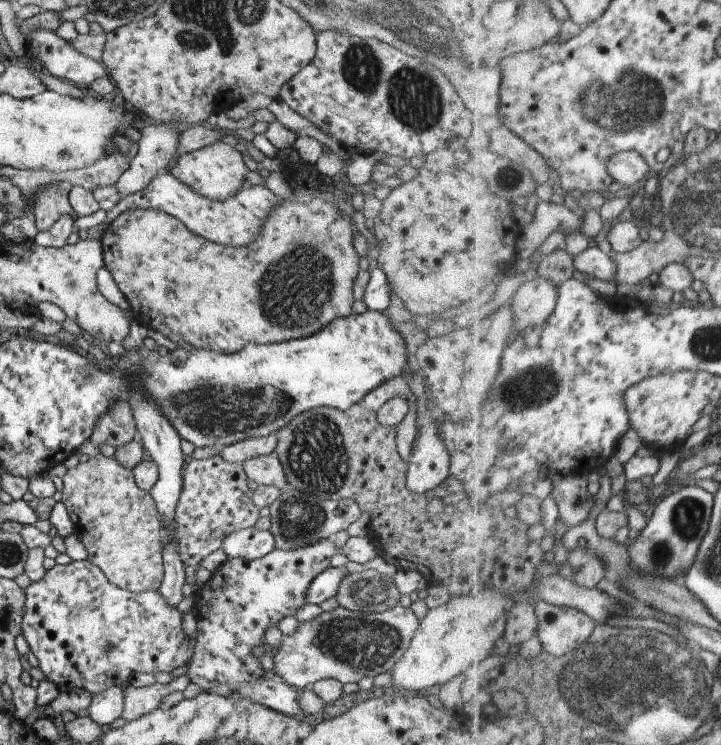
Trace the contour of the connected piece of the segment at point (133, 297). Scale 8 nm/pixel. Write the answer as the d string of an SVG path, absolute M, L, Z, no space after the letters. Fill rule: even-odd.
M294 159L293 163L283 161L288 175L284 175L285 179L295 182L295 188L291 192L289 200L279 199L279 204L271 210L271 214L267 214L267 218L263 220L259 234L255 238L255 242L249 242L245 248L229 248L229 246L219 246L219 244L211 244L204 238L191 234L187 227L179 222L176 218L165 214L157 209L133 208L120 213L102 232L100 236L100 244L102 248L102 261L107 271L111 274L118 290L121 291L125 300L129 304L129 310L133 313L133 320L137 321L141 326L146 326L155 332L159 332L171 342L179 344L190 344L195 348L205 348L205 350L213 350L221 354L235 354L239 352L247 343L254 342L257 344L273 344L293 340L293 338L301 338L301 336L311 336L317 330L321 330L323 326L327 326L329 322L334 321L337 317L345 317L351 315L351 304L354 301L352 296L352 286L355 276L360 268L357 267L358 254L353 250L353 238L357 234L357 229L351 219L343 218L337 210L336 198L333 198L331 192L327 192L321 184L319 173L314 169L311 173L305 172L305 166L300 160Z

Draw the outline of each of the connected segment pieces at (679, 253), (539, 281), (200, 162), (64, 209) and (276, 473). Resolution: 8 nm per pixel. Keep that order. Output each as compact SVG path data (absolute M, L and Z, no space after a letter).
M675 238L648 239L639 248L625 254L611 252L617 262L617 287L621 284L641 284L651 274L661 274L673 263L687 262L687 246L675 246Z
M537 276L524 282L511 302L519 316L513 334L518 335L528 326L543 326L553 314L558 298L559 289L551 280Z
M221 142L181 154L167 171L173 178L178 178L184 186L189 186L191 190L194 190L195 194L211 202L223 202L231 198L233 194L237 194L237 190L241 190L246 185L244 180L249 172L239 151Z
M65 181L49 183L35 194L33 202L34 223L37 232L45 232L62 214L71 216L71 229L75 232L74 221L78 215L71 210L68 193L72 186Z
M274 452L249 458L240 465L246 476L257 485L275 486L279 491L288 487L281 463Z

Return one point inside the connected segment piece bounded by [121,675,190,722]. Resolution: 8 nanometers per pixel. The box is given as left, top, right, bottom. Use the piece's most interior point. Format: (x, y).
(136, 701)

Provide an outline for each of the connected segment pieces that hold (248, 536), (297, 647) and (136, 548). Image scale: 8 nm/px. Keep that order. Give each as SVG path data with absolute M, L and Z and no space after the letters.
M254 527L231 532L221 542L221 550L225 552L227 559L258 559L273 549L275 549L275 540L273 540L271 532L268 530L257 530Z
M397 604L378 613L356 613L343 607L322 611L319 616L297 624L291 636L282 635L278 649L272 649L273 672L287 686L311 688L317 680L335 679L341 684L359 682L365 676L389 672L407 651L419 620L409 608Z
M99 453L67 469L61 480L63 488L60 502L73 522L75 536L87 552L87 560L97 566L113 586L134 593L157 591L163 578L161 524L153 498L148 491L141 490L135 484L132 471L123 468L115 458L107 458Z

